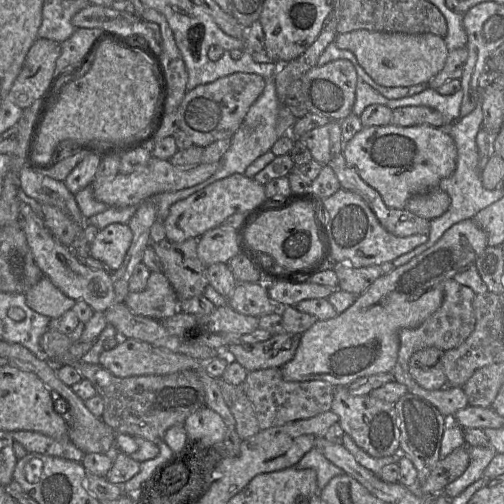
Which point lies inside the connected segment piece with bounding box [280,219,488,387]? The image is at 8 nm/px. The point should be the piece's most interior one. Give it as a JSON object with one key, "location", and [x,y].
{"location":[363,340]}

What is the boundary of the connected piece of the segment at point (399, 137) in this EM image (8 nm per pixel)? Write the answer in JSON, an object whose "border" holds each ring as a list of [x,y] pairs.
{"border":[[[393,124],[363,128],[343,145],[346,164],[375,189],[389,208],[405,209],[408,200],[436,188],[456,168],[457,148],[453,138],[437,127]]]}

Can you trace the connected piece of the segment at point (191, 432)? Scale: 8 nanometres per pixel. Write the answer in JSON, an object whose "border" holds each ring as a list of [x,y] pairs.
{"border":[[[207,406],[191,414],[185,420],[184,427],[188,440],[210,446],[221,442],[227,431],[222,417]]]}

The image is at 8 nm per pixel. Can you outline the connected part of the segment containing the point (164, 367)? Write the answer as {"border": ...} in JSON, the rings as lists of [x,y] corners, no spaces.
{"border":[[[125,338],[112,349],[104,350],[99,364],[118,377],[166,375],[197,370],[201,362],[188,355],[157,347],[148,342]]]}

